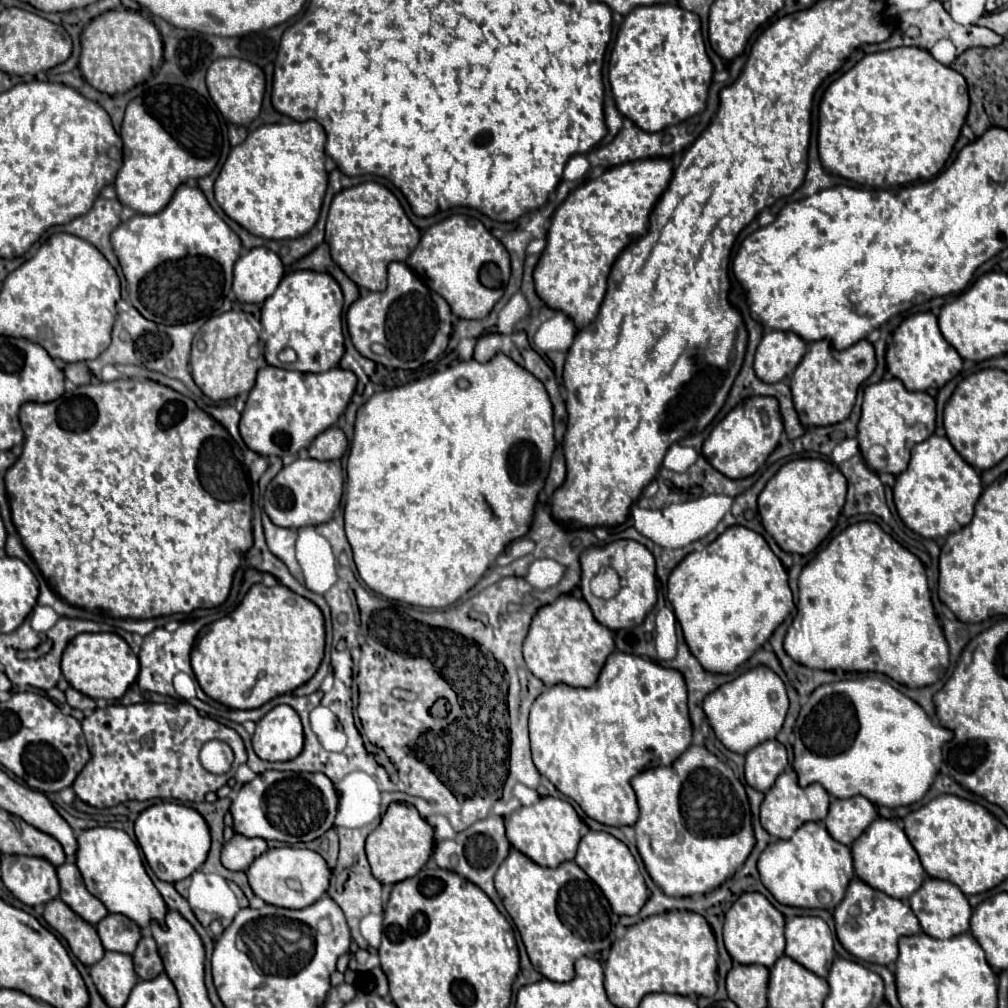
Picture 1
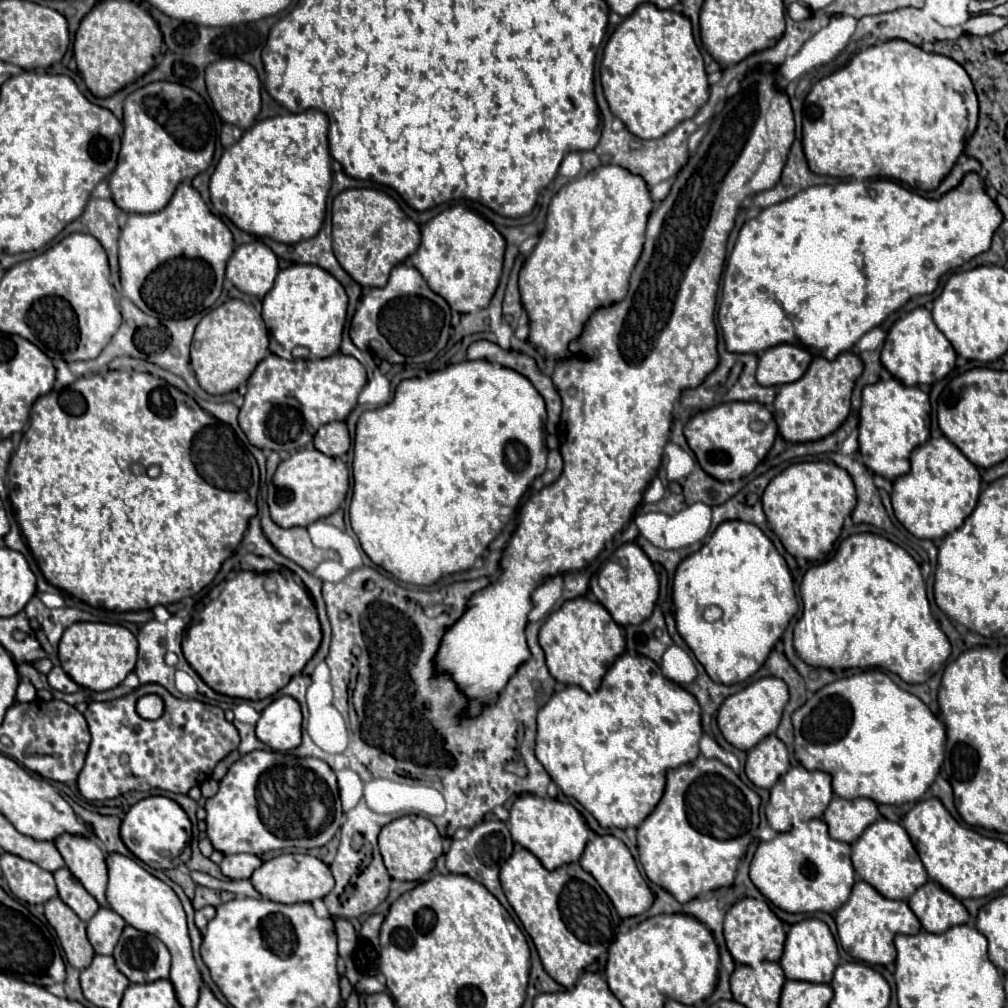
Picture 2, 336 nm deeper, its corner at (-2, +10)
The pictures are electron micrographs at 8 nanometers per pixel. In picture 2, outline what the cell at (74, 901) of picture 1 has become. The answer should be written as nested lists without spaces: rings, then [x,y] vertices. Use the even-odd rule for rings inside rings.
[[[67,867],[55,871],[53,875],[55,875],[57,889],[59,889],[59,897],[79,915],[79,919],[87,923],[99,909],[97,899],[71,875]]]

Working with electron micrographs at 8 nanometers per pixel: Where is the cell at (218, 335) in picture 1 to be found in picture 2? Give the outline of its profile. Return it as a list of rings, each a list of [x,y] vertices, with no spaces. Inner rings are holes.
[[[231,299],[209,311],[199,321],[191,343],[191,367],[197,375],[199,385],[209,395],[223,395],[235,391],[241,383],[247,383],[257,363],[267,356],[269,331],[261,315],[255,315],[255,311],[257,309],[253,305]]]

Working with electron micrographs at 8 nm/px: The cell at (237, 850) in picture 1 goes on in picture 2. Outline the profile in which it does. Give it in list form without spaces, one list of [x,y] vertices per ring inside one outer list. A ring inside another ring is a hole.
[[[235,853],[225,855],[221,861],[221,871],[229,879],[249,879],[251,873],[261,865],[263,861],[253,853]]]

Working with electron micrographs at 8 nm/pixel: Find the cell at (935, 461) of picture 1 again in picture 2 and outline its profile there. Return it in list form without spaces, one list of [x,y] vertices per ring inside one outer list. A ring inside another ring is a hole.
[[[947,437],[929,439],[911,453],[911,469],[893,481],[891,501],[899,523],[919,539],[941,539],[959,529],[977,505],[981,475]]]

